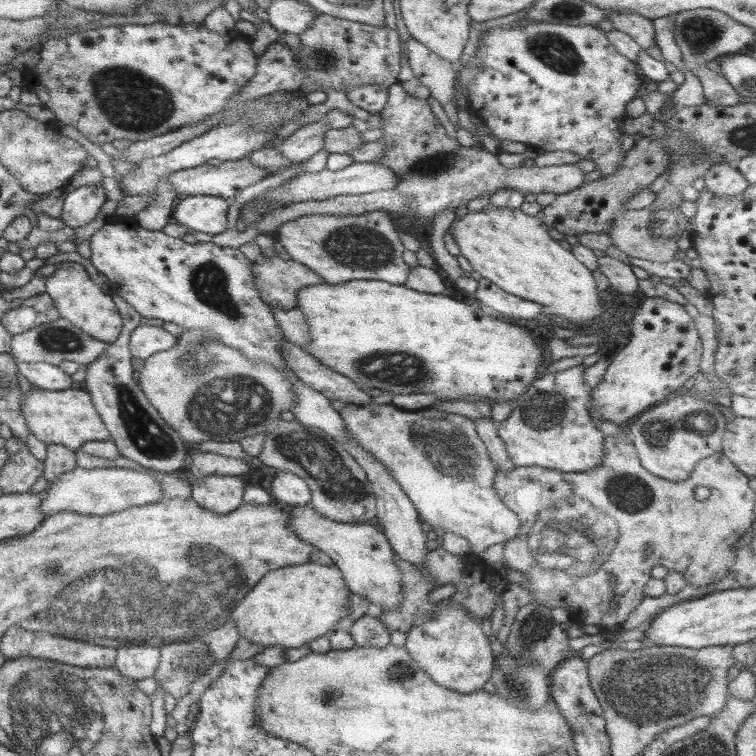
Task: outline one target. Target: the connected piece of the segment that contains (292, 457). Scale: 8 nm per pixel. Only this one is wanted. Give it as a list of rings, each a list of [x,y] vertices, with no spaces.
[[[281,419],[268,430],[263,449],[257,457],[266,466],[291,472],[303,478],[311,490],[312,505],[322,516],[343,523],[374,523],[377,513],[376,506],[379,501],[373,492],[367,474],[346,449],[342,448],[338,442],[333,443],[333,439],[320,429],[304,427],[295,420],[286,422]]]

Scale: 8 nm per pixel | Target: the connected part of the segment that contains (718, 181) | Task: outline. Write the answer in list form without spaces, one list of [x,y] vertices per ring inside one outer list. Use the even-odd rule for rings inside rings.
[[[729,163],[713,164],[703,176],[705,188],[718,196],[736,196],[743,194],[749,182],[742,173]]]

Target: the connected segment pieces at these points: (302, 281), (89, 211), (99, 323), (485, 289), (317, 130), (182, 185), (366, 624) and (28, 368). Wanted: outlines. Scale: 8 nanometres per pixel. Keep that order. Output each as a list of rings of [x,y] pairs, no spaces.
[[[285,255],[259,259],[252,265],[253,282],[260,299],[276,310],[296,309],[300,289],[324,283],[313,270]]]
[[[102,183],[75,188],[62,200],[61,220],[73,229],[88,224],[106,200]]]
[[[73,261],[59,263],[56,272],[46,278],[45,295],[53,301],[60,317],[80,328],[84,334],[108,344],[120,337],[123,323],[111,295],[104,294],[79,263]]]
[[[486,278],[480,279],[475,295],[476,299],[488,309],[491,308],[496,314],[499,312],[512,320],[530,320],[534,317],[542,319],[544,306],[508,294]]]
[[[325,118],[303,125],[283,140],[277,149],[291,163],[306,161],[323,149],[327,128],[329,128],[329,123]]]
[[[249,157],[240,160],[221,161],[218,166],[203,164],[194,168],[174,172],[169,178],[171,185],[180,193],[188,195],[210,195],[232,201],[244,188],[265,179],[269,174],[266,168],[257,167]]]
[[[364,615],[355,620],[350,629],[346,629],[352,635],[356,645],[363,647],[383,647],[390,642],[390,630],[378,618]]]
[[[44,359],[30,362],[18,362],[18,372],[25,376],[32,385],[44,390],[66,390],[76,386],[71,375],[60,370],[58,366],[47,364]]]

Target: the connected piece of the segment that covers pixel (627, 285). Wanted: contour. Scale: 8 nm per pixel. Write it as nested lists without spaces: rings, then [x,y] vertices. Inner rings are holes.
[[[608,255],[597,259],[598,270],[609,280],[612,290],[616,290],[621,295],[632,295],[638,292],[639,279],[634,275],[630,263],[626,264]]]

